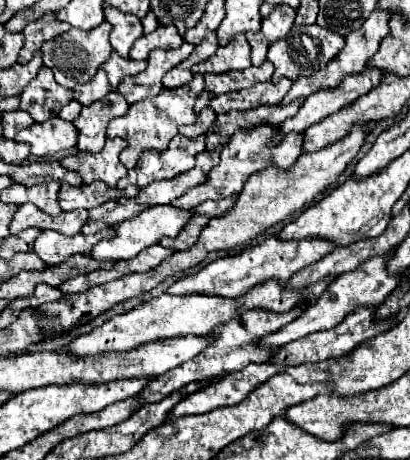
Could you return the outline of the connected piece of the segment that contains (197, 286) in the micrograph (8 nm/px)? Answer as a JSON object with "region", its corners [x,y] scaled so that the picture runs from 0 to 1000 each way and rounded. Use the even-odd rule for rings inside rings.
{"region":[[[663,513],[663,517],[649,517],[629,535],[600,539],[571,557],[532,561],[532,565],[502,574],[488,591],[429,609],[405,635],[420,643],[498,639],[498,643],[580,648],[590,639],[600,639],[610,626],[644,617],[654,609],[673,609],[678,617],[693,622],[712,596],[776,570],[790,552],[805,552],[805,543],[810,543],[810,535],[800,535],[800,526],[683,526],[673,513]]]}

